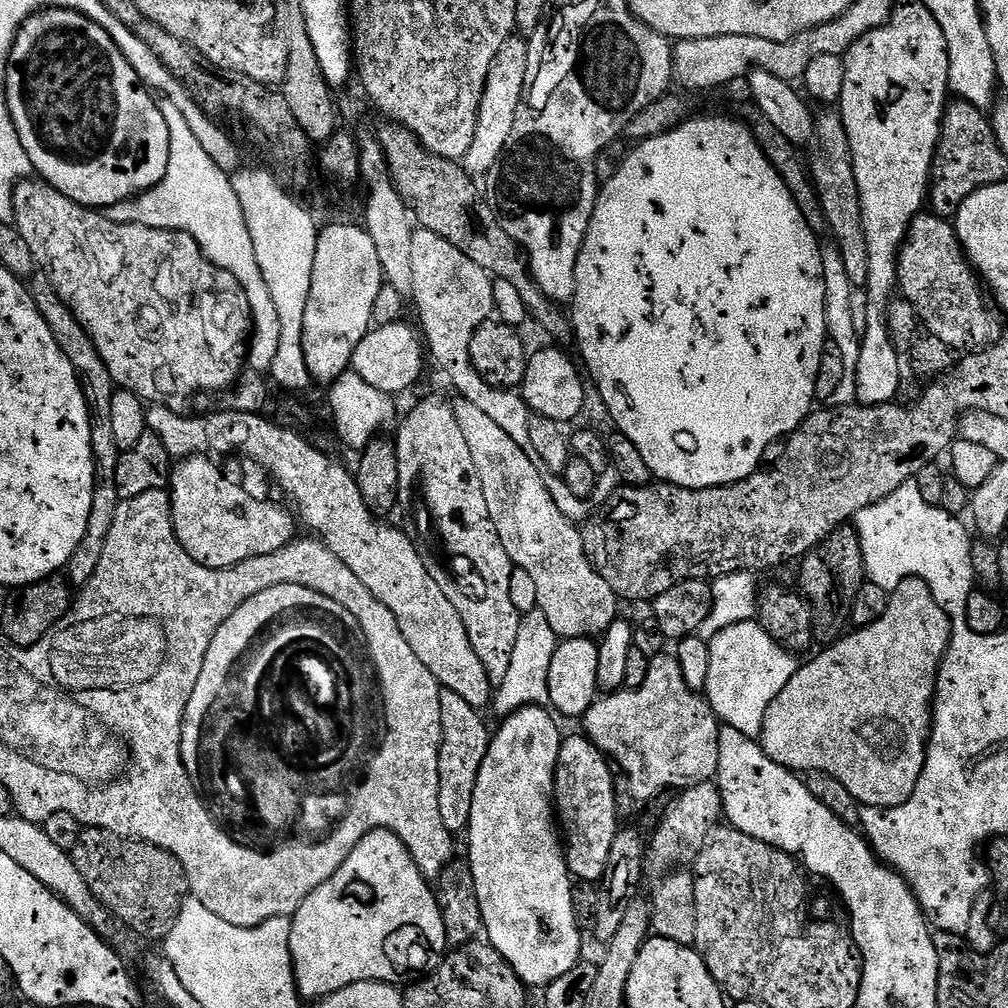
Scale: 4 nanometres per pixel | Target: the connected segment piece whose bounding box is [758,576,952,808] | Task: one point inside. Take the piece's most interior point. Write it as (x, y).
(861, 711)

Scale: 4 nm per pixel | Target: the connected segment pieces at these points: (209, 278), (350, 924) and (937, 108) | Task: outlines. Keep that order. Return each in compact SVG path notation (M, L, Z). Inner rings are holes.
M39 178L21 180L14 192L12 223L16 225L18 234L22 234L26 246L30 246L37 269L50 278L62 302L66 302L68 309L88 331L88 337L94 342L113 385L134 393L149 405L183 413L198 393L172 396L172 392L184 392L184 388L180 388L180 376L172 376L172 384L168 384L168 376L156 376L156 372L164 372L164 368L156 368L156 348L160 348L160 336L164 336L164 320L168 320L172 312L184 312L184 308L208 308L208 312L216 312L216 320L212 320L212 324L216 324L220 332L228 328L228 324L236 323L236 344L246 344L251 329L248 295L234 274L223 272L206 259L204 251L194 238L190 238L190 234L171 232L165 228L147 228L116 218L107 220L104 216L107 215L83 208Z
M375 828L370 834L366 834L366 838L362 838L362 842L358 842L358 846L354 846L350 858L346 858L346 862L342 862L340 869L329 880L322 882L322 886L318 886L318 890L314 890L314 894L310 894L310 898L306 898L306 902L302 902L302 906L298 906L298 910L290 919L292 921L290 954L292 955L292 969L296 975L296 991L305 1001L309 1000L309 1002L315 1002L322 996L334 994L354 982L366 982L367 980L415 982L428 975L430 969L445 955L446 949L449 947L437 893L434 891L433 885L421 874L408 847L388 828Z
M897 3L896 9L892 11L892 17L886 24L878 26L878 30L870 30L850 50L842 57L844 61L844 74L842 77L842 94L838 111L844 129L848 135L848 145L852 156L852 169L854 178L858 186L860 195L860 205L862 206L862 226L866 230L866 250L872 248L870 260L878 261L882 266L886 266L892 261L892 248L900 248L904 243L904 237L908 234L908 226L915 216L921 215L923 206L930 196L930 181L932 178L932 159L936 157L936 147L940 141L940 127L944 121L944 110L950 100L950 89L948 87L948 47L946 46L946 34L942 34L942 26L938 26L938 18L930 14L930 10L922 3L904 4Z

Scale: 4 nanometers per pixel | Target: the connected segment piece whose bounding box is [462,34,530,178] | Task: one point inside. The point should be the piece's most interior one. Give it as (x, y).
(507, 82)

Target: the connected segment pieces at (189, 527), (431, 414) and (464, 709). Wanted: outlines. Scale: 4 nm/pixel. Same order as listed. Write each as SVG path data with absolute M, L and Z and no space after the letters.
M207 455L181 459L172 469L172 525L178 542L207 568L232 568L250 558L274 554L297 539L298 520L276 504L255 500L244 488L220 473Z
M428 396L420 400L408 412L408 417L399 421L394 443L398 458L398 478L401 489L408 490L415 484L424 487L424 496L428 499L427 511L435 521L439 516L448 518L454 516L483 515L490 513L486 506L486 494L482 490L482 478L478 478L478 466L474 466L474 457L470 454L470 446L466 446L466 437L462 435L462 426L452 413L449 401L439 400L436 396Z
M443 687L439 697L443 724L443 738L439 752L439 762L443 766L439 772L439 809L446 828L458 834L468 827L474 786L477 785L478 770L484 761L486 750L489 749L491 731L482 720L483 715L470 706L460 693Z

